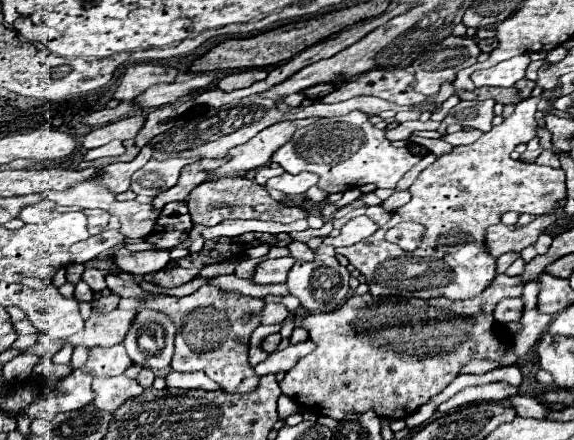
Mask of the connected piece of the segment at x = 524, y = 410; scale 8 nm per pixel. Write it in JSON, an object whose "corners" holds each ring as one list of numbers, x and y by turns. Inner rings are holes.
{"corners":[[511,397,509,399,513,407,517,407,517,413,523,417,533,417,533,419,547,419,549,407,539,403,535,397]]}

